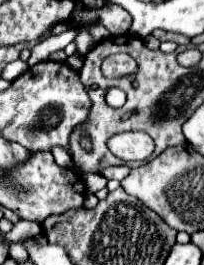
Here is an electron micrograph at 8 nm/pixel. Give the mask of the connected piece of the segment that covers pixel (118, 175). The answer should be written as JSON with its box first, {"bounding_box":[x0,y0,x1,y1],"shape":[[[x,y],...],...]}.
{"bounding_box":[97,167,129,181],"shape":[[[107,167],[107,169],[99,169],[97,173],[103,175],[105,179],[117,179],[117,181],[121,181],[129,173],[129,167]]]}

